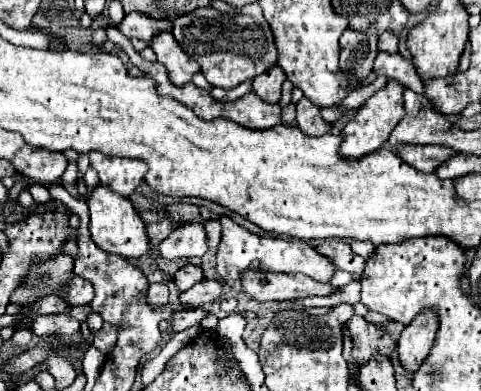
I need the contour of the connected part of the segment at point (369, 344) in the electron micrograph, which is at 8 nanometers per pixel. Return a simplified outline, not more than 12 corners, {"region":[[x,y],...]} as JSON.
{"region":[[364,316],[348,320],[360,364],[374,350],[390,356],[392,336],[378,332]]}

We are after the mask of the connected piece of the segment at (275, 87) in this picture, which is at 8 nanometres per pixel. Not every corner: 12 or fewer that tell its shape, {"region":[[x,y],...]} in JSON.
{"region":[[274,66],[254,78],[252,90],[278,102],[286,74]]}

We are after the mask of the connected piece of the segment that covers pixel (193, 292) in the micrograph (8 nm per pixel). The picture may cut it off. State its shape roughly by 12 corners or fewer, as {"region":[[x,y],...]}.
{"region":[[204,278],[180,302],[192,308],[220,298],[220,282]]}

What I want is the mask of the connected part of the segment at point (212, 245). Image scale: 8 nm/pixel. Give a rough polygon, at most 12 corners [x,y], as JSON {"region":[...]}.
{"region":[[217,218],[205,224],[207,244],[210,250],[218,247],[221,226]]}

